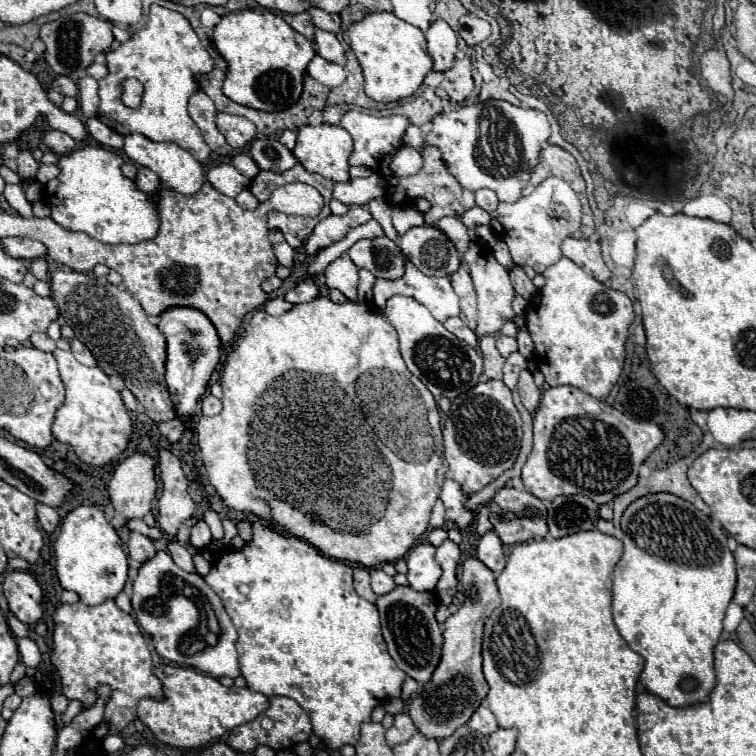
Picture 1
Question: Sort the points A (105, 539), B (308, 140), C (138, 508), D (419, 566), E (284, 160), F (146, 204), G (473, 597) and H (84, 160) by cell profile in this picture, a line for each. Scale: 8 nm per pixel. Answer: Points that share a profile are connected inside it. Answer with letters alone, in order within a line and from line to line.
A
B
C
D
E
F H
G

